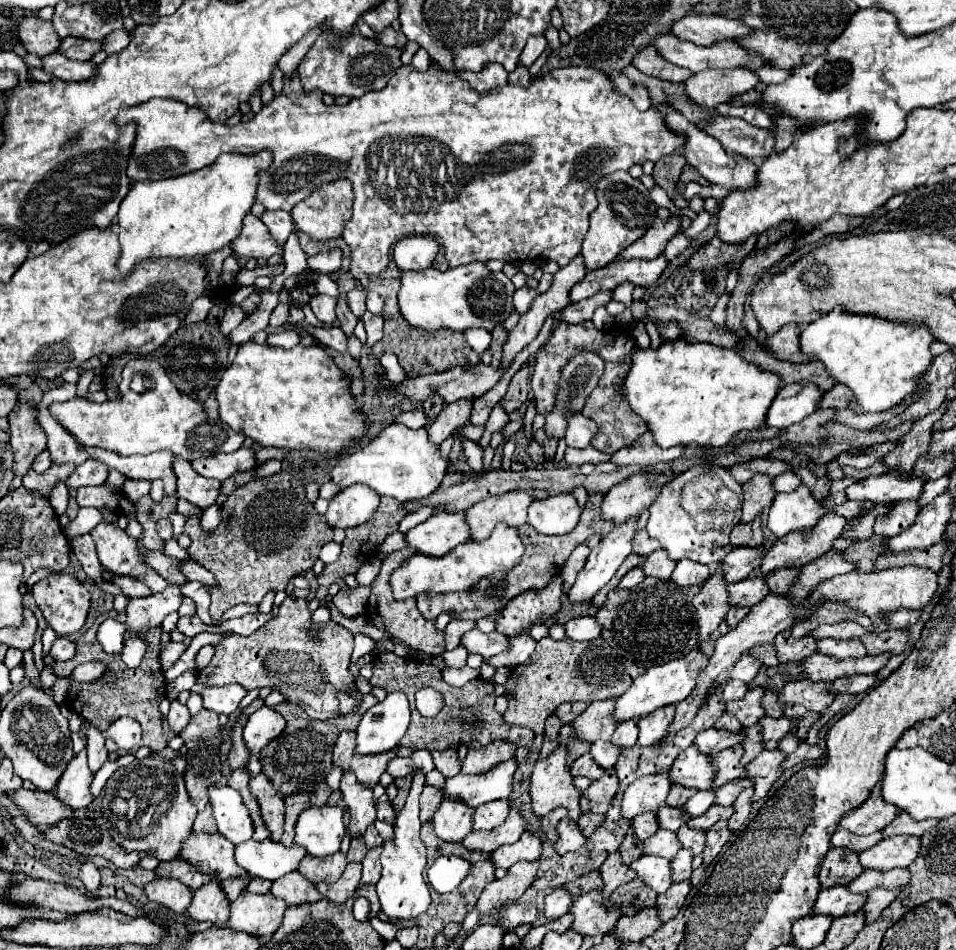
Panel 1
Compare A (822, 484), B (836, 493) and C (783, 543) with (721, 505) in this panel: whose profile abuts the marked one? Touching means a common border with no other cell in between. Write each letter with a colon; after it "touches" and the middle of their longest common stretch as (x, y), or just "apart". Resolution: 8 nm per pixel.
A: apart
B: apart
C: apart

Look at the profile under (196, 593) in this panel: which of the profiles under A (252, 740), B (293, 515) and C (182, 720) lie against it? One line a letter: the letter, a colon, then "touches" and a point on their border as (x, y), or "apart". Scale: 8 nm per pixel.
A: apart
B: touches (210, 604)
C: apart

